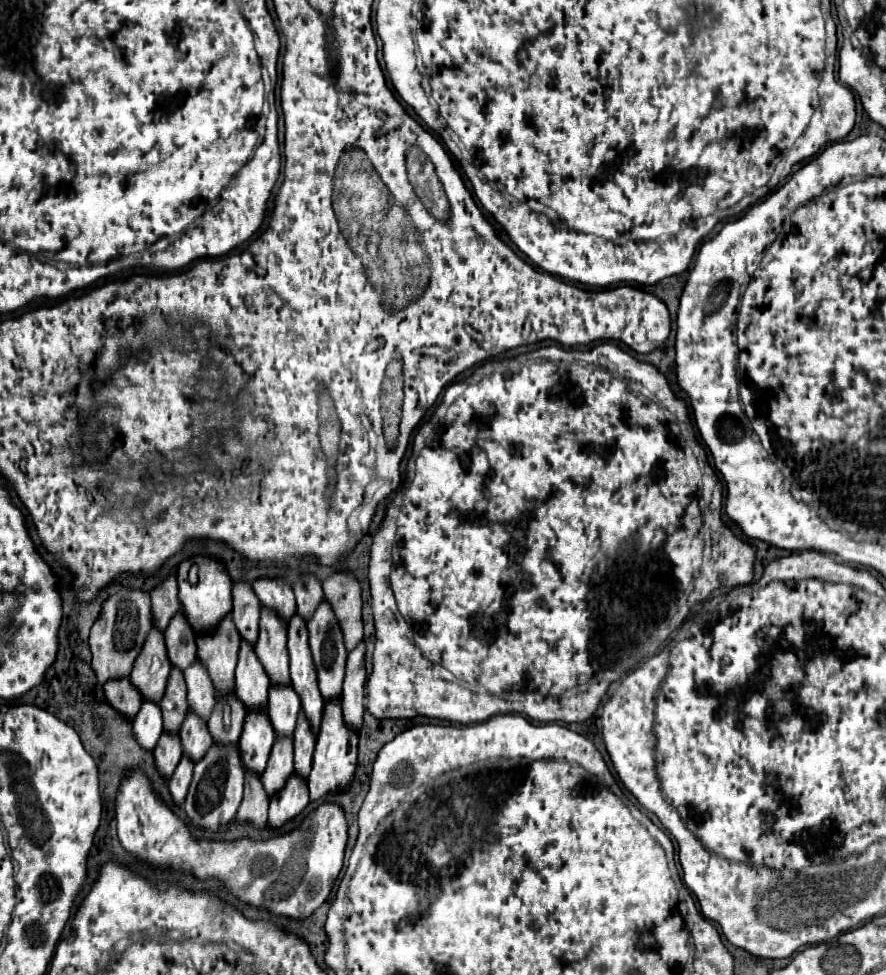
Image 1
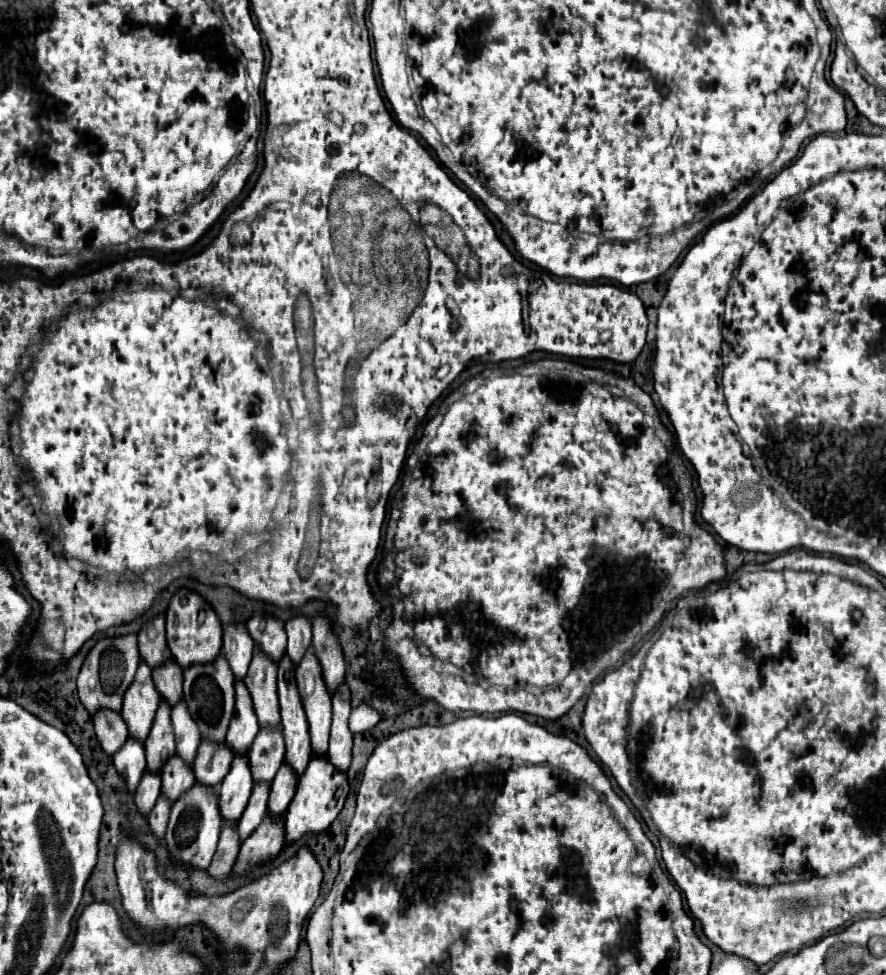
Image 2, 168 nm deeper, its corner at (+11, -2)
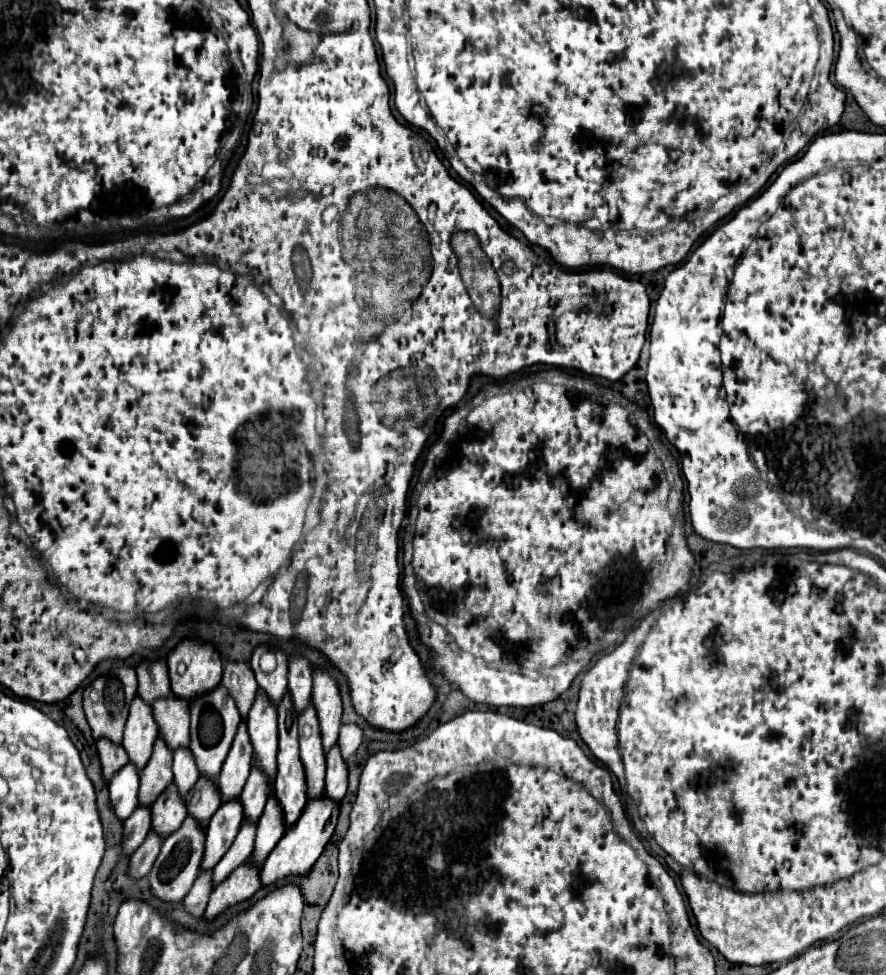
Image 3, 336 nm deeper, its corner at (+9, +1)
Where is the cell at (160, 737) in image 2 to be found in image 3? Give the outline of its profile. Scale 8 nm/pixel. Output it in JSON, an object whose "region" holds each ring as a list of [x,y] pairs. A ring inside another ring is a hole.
{"region":[[[157,740],[149,764],[139,774],[141,776],[139,806],[153,806],[159,794],[173,782],[171,760],[173,760],[173,752],[167,750],[163,740]]]}

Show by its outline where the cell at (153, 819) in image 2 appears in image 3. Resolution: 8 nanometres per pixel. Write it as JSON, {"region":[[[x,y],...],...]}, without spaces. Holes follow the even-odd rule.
{"region":[[[149,832],[149,836],[145,838],[143,846],[137,848],[137,852],[131,856],[129,860],[129,868],[127,868],[127,874],[133,878],[133,880],[139,880],[143,876],[149,874],[157,854],[159,854],[159,848],[161,848],[161,842],[159,842],[159,836],[155,836],[153,832]]]}

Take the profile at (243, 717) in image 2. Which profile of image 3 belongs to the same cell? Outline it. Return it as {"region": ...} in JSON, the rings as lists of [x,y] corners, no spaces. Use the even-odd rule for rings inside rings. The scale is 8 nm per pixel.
{"region":[[[245,724],[239,728],[231,752],[223,762],[221,774],[217,778],[217,790],[221,794],[221,802],[231,802],[239,798],[247,778],[251,772],[251,742],[247,740]]]}

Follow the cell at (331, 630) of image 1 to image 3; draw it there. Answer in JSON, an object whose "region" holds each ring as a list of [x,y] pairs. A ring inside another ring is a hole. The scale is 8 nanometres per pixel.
{"region":[[[311,704],[307,706],[307,712],[299,716],[299,756],[305,768],[307,800],[317,800],[323,796],[325,756],[319,744],[319,722],[315,720],[315,710]]]}

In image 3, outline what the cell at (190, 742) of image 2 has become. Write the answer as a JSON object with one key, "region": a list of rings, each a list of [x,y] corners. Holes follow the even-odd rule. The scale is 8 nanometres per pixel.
{"region":[[[179,748],[179,752],[173,754],[173,782],[177,786],[179,796],[185,798],[197,780],[199,772],[195,772],[195,760],[191,760],[191,750]]]}

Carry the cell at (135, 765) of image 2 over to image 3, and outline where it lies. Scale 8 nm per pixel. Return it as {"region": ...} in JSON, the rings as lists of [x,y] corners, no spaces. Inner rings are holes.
{"region":[[[125,764],[109,784],[109,804],[113,814],[123,822],[137,808],[137,790],[139,790],[139,772],[133,764]]]}

